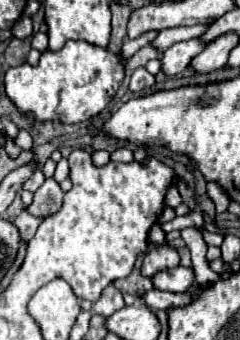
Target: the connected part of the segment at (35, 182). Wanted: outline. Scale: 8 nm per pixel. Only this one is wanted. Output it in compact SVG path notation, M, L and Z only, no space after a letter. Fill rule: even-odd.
M36 170L36 172L22 184L22 190L36 192L36 190L42 186L42 182L44 182L44 174L42 174L42 170Z

